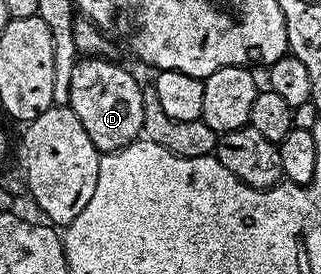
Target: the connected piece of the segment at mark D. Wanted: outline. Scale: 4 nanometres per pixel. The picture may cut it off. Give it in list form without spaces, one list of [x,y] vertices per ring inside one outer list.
[[[81,56],[74,63],[70,78],[67,108],[78,115],[78,123],[86,127],[90,143],[102,155],[131,145],[142,134],[142,95],[144,89],[128,69],[108,57]]]

